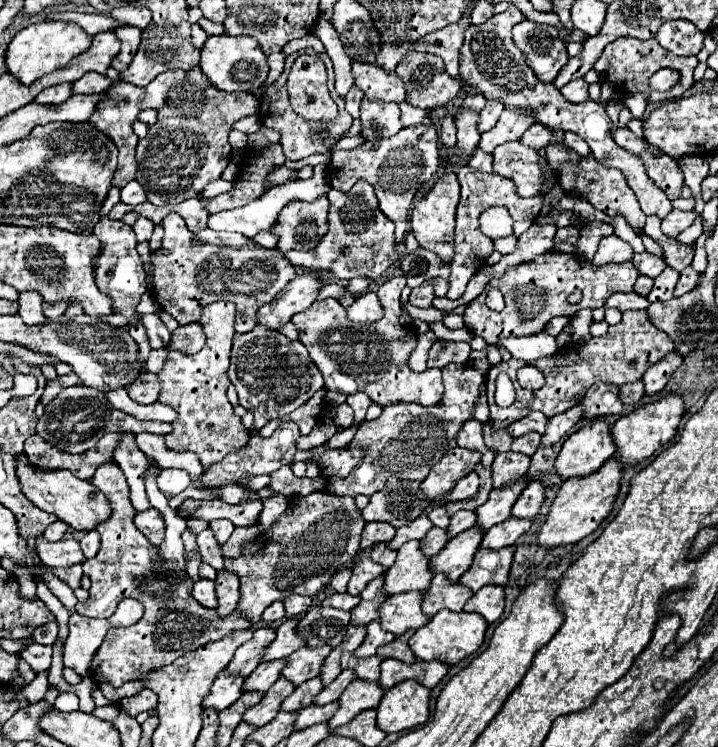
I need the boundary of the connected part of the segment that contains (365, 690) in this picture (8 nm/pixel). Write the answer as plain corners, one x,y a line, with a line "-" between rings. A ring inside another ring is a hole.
355,679
343,691
341,705
339,705
337,713
329,719
329,729
335,731
335,727
349,723
357,713
375,709
379,705
379,701
383,699
383,695
385,695
385,691
377,681
369,683
365,679

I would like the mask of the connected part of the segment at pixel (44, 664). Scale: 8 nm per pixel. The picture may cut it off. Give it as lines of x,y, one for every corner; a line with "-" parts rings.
31,643
21,651
21,659
25,659
35,673
47,671
51,667
51,655
53,655
53,647
37,645
37,643

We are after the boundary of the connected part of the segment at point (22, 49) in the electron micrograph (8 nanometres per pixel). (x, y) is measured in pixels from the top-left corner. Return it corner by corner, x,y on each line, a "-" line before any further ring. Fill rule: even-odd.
37,21
25,29
21,29
7,47
7,71
17,75
21,83
31,85
41,75
53,73
55,69
65,67
73,57
81,55
85,49
91,47
93,37
87,35
77,23
65,21

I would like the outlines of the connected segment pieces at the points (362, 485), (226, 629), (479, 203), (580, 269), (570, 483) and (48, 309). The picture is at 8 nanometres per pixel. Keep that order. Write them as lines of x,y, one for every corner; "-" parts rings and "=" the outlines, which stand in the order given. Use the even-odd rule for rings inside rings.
447,365
443,373
445,397
439,407
421,407
411,403
395,403
383,407
383,413
375,421
361,423
355,439
349,445
361,445
365,449
365,457
353,469
353,473
345,479
329,479
329,487
337,495
357,497
367,495
371,497
379,491
389,477
399,477
405,481
423,481
431,467
443,457
447,447
453,449
455,435
463,427
467,419
471,419
473,405
479,397
479,387
485,377
473,369
471,365
=
109,461
101,465
91,483
107,495
113,513
105,523
97,527
101,535
101,549
93,559
83,563
83,571
91,579
91,595
85,603
77,603
75,609
83,617
107,619
113,615
123,597
133,597
145,605
145,617
139,623
135,623
133,627
113,627
107,631
103,645
93,657
95,679
107,679
109,683
119,687
127,681
141,679
145,671
157,671
173,663
177,657
209,641
223,639
237,629
253,627
253,623
237,611
221,617
215,609
199,605
191,595
193,581
187,575
179,579
177,575
167,575
161,571
157,547
151,545
133,523
135,509
129,499
129,485
117,463
=
463,165
457,173
461,183
461,201
457,207
457,227
455,227
455,255
451,261
451,277
449,277
449,291
447,299
459,299
465,293
465,287
469,279
485,265
485,259
493,253
493,241
485,237
479,231
479,215
491,207
491,205
505,205
513,217
513,221
525,221
525,219
537,219
543,207
543,195
535,195
529,199
523,199
515,191
515,183
509,179
495,175
495,173
483,173
473,171
473,167
=
547,251
539,257
535,257
533,261
527,261
527,263
521,263
513,269
509,269
503,277
499,279
491,279
491,283
487,285
487,289
473,301
467,305
465,313
463,313
463,319
465,319
465,327
469,331
473,331
475,335
483,337
489,345
495,345
499,343
503,337
519,337
519,335
533,335
537,331
543,331
547,327
547,323
553,319
553,317
561,317
561,315
569,315
573,317
577,311
581,309
597,309
597,307
603,307
605,305
605,299
613,293
629,293
633,291
633,285
635,285
635,279
639,277
639,271
633,267
631,261
625,261
625,263
617,263
617,265
603,265
603,267
593,267
589,259
583,259
581,255
575,255
575,253
559,253
559,251
-
489,287
499,287
505,295
505,309
503,311
491,311
487,305
485,305
485,297
487,297
487,291
-
573,291
583,291
583,301
579,305
569,305
567,303
567,295
571,295
=
611,457
609,461
605,461
599,471
585,475
585,477
573,477
563,481
553,505
551,505
551,513
547,515
547,521
541,527
539,533
539,545
541,547
559,547
559,545
569,545
569,543
577,543
583,537
587,537
589,533
593,533
603,519
607,519
607,515
613,509
613,503
619,495
619,487
621,487
621,475
623,475
623,465
621,461
617,461
615,457
=
61,301
61,303
55,303
55,305
53,303
43,303
43,315
47,319
57,319
67,311
69,305
71,305
69,301

